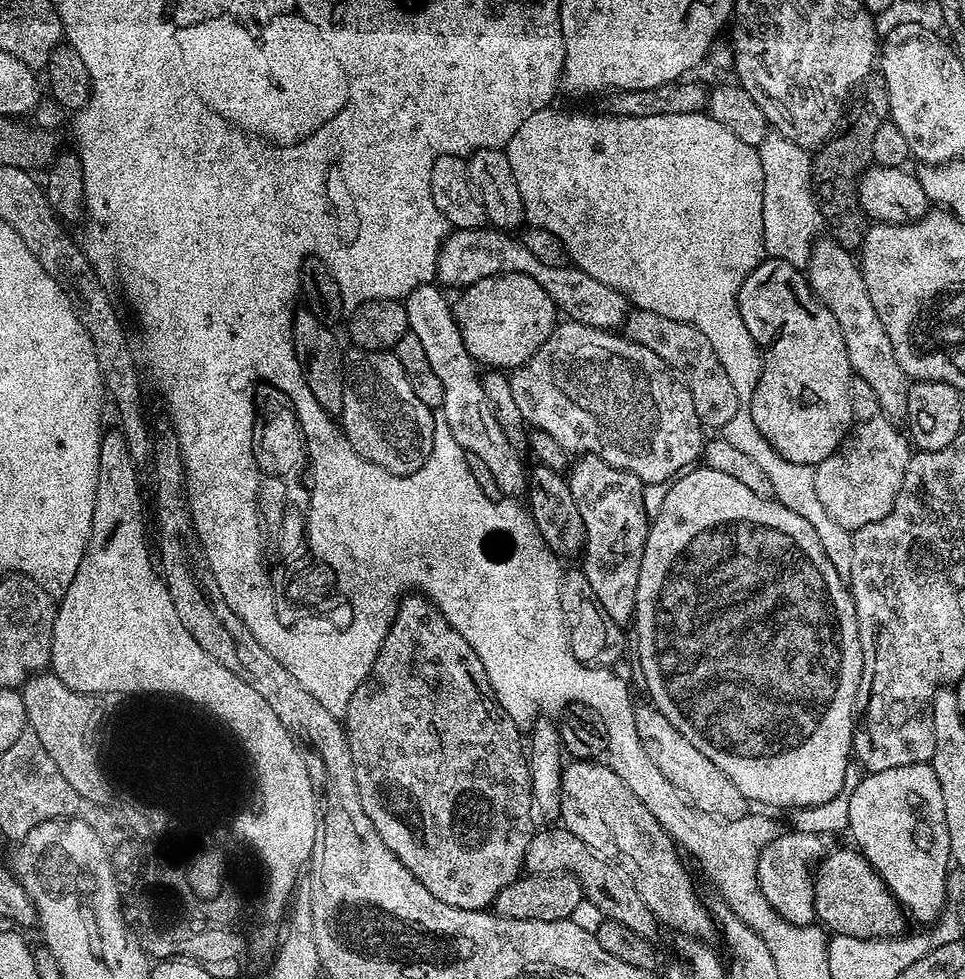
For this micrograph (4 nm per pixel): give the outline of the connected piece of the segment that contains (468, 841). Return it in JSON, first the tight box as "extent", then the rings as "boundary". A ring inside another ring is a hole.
{"extent":[342,594,534,912],"boundary":[[[408,594],[401,599],[390,630],[378,650],[378,658],[374,658],[374,666],[368,677],[360,683],[358,690],[354,690],[342,723],[348,733],[348,749],[354,762],[362,810],[366,810],[370,822],[374,822],[374,830],[382,838],[382,842],[386,842],[388,849],[403,862],[406,870],[410,870],[410,874],[414,874],[414,878],[418,878],[418,882],[422,882],[422,886],[426,886],[426,890],[430,890],[434,898],[462,910],[478,912],[491,909],[500,891],[521,875],[526,848],[530,846],[534,835],[534,801],[528,769],[529,757],[526,755],[525,741],[524,744],[520,741],[521,725],[512,721],[510,714],[502,710],[499,701],[492,695],[491,682],[486,678],[482,658],[474,654],[474,646],[470,646],[470,642],[466,642],[466,638],[462,638],[462,634],[458,634],[458,630],[454,630],[450,622],[446,622],[444,615],[432,605],[427,596]]]}

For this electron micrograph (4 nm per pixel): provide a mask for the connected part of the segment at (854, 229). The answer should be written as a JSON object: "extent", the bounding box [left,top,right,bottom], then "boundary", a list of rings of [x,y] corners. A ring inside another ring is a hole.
{"extent":[812,74,891,250],"boundary":[[[873,74],[864,81],[862,91],[859,93],[860,105],[856,108],[856,117],[848,129],[832,137],[827,144],[821,146],[815,153],[812,161],[812,188],[816,192],[816,199],[820,202],[820,215],[823,223],[830,231],[831,239],[836,240],[843,248],[859,250],[864,244],[864,236],[868,233],[870,221],[860,205],[860,189],[858,187],[861,176],[867,168],[873,167],[872,155],[874,154],[874,133],[878,126],[882,126],[891,113],[891,94],[884,85],[884,77],[880,74]]]}

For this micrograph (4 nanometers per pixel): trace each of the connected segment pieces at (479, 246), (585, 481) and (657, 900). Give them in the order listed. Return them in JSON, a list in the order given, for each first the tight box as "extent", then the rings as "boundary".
[{"extent":[436,226,630,330],"boundary":[[[491,226],[449,231],[436,259],[436,280],[441,285],[449,284],[455,290],[463,290],[482,278],[498,274],[526,274],[526,278],[534,278],[534,282],[550,294],[557,309],[563,315],[565,312],[569,321],[605,330],[619,329],[619,324],[621,327],[627,321],[630,302],[621,292],[614,290],[614,286],[606,286],[606,282],[590,278],[590,274],[575,266],[545,266],[531,250],[526,250],[523,239],[516,237],[515,240],[512,236],[515,235],[511,231]]]},{"extent":[566,454,650,625],"boundary":[[[587,454],[571,461],[566,479],[586,526],[582,571],[590,582],[590,590],[594,590],[595,597],[616,624],[631,625],[636,614],[638,570],[642,570],[642,554],[650,527],[644,505],[646,485],[633,472],[610,466],[600,456]]]},{"extent":[559,759,714,941],"boundary":[[[573,759],[565,767],[560,787],[559,819],[563,827],[568,828],[570,834],[574,834],[574,838],[582,838],[586,847],[592,849],[597,856],[603,856],[616,865],[631,880],[634,890],[642,894],[642,902],[646,902],[646,906],[661,925],[669,924],[674,931],[684,932],[680,934],[688,938],[711,941],[712,932],[714,936],[713,913],[706,905],[696,901],[696,888],[692,885],[683,862],[680,861],[681,853],[677,845],[672,843],[672,837],[656,821],[654,814],[646,810],[646,806],[637,798],[634,790],[630,790],[630,786],[626,786],[626,782],[622,782],[622,778],[618,778],[616,771],[608,767],[607,763]]]}]

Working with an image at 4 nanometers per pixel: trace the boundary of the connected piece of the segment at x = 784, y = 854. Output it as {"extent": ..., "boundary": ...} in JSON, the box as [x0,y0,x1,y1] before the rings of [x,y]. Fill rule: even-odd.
{"extent":[758,830,830,926],"boundary":[[[795,830],[781,831],[758,858],[758,886],[760,893],[787,924],[808,926],[816,920],[816,907],[812,905],[812,881],[816,865],[828,855],[830,844],[818,833]]]}

